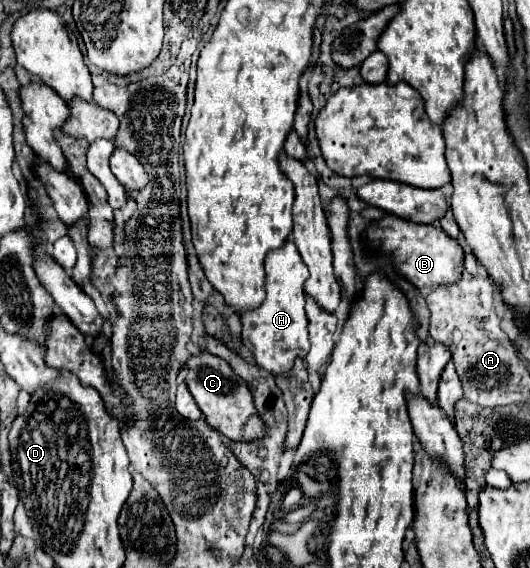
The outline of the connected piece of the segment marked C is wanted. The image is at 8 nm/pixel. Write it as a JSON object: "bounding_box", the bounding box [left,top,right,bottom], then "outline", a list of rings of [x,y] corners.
{"bounding_box":[184,351,268,441],"outline":[[[204,351],[200,357],[192,357],[184,367],[188,369],[188,389],[210,427],[230,437],[232,441],[258,441],[266,437],[268,425],[264,425],[264,419],[254,409],[254,395],[250,391],[250,385],[238,377],[224,359]]]}

